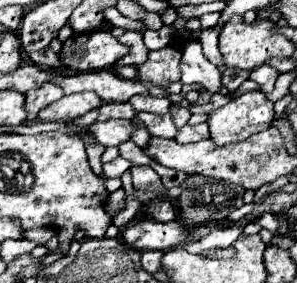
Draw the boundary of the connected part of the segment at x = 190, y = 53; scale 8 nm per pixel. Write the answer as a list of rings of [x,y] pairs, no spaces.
[[[188,41],[183,48],[181,58],[181,82],[183,84],[199,84],[209,94],[217,94],[221,84],[221,72],[215,64],[211,64],[203,56],[202,47],[198,41]]]

